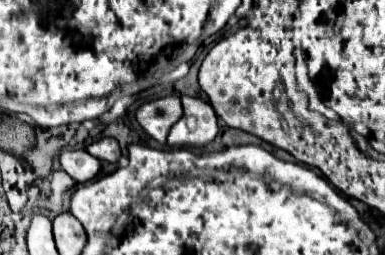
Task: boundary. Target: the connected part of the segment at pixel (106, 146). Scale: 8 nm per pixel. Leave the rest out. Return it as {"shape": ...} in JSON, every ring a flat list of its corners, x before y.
{"shape":[[101,138,95,140,89,148,89,154,93,154,99,160,107,160,107,162,117,162,121,158,121,150,119,150,119,142,115,138]]}

